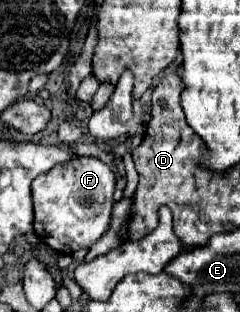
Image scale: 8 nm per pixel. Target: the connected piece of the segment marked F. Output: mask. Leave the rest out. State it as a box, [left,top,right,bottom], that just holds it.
[32,156,116,254]

